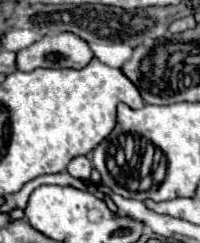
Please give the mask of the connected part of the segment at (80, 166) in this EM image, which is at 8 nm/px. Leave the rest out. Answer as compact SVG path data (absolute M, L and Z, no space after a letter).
M86 156L72 158L72 162L68 166L68 174L72 174L74 178L80 178L80 180L88 180L92 174L92 162Z

